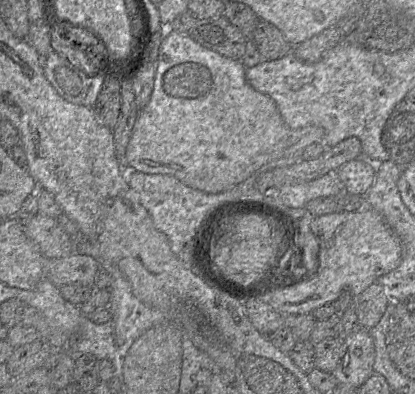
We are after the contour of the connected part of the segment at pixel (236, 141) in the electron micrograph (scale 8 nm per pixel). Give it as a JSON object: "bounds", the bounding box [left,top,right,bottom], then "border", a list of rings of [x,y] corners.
{"bounds":[125,25,324,194],"border":[[[163,25],[163,40],[159,49],[154,89],[149,103],[140,110],[136,119],[125,154],[125,165],[145,174],[171,175],[183,184],[206,193],[215,194],[230,190],[243,183],[254,174],[271,170],[283,165],[291,165],[301,158],[302,151],[312,143],[323,142],[324,131],[321,127],[310,125],[299,129],[290,129],[283,121],[278,107],[269,96],[256,91],[246,79],[246,68],[241,61],[234,61],[208,50],[189,35],[182,35]]]}

